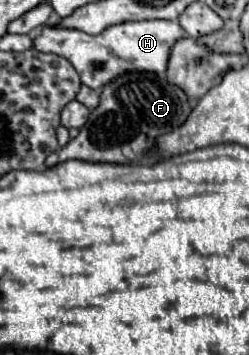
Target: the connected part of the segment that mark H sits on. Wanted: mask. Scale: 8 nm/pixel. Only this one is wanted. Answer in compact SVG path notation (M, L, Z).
M135 21L135 23L119 23L107 27L99 35L87 35L77 29L61 29L45 23L41 35L35 37L35 49L43 53L55 53L77 69L81 83L101 91L101 87L125 71L153 71L161 73L167 69L169 53L175 41L183 39L185 31L177 21Z

